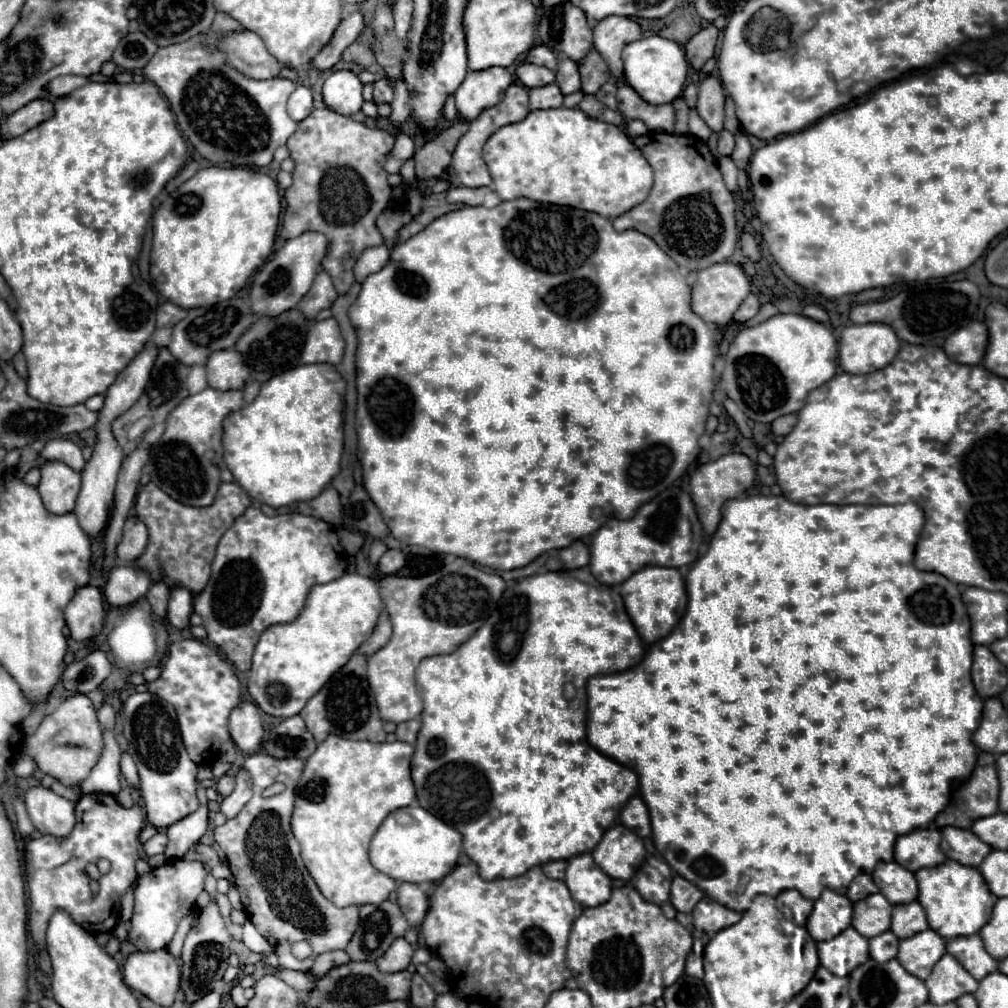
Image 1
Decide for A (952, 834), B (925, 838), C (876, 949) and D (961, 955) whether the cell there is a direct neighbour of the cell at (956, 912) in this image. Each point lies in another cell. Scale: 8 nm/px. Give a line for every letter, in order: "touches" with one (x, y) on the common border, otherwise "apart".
A: touches (961, 864)
B: touches (930, 867)
C: apart
D: touches (961, 936)

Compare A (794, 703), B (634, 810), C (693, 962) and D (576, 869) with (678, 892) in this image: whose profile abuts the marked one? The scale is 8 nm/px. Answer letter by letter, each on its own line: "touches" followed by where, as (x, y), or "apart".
A: touches (690, 882)
B: apart
C: apart
D: apart

